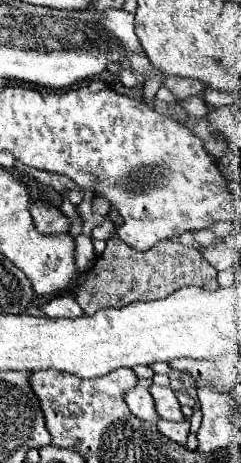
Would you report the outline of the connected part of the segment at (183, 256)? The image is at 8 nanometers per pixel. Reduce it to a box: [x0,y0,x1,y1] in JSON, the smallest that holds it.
[76,230,216,315]

